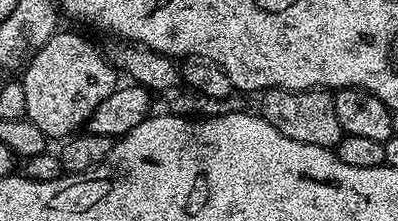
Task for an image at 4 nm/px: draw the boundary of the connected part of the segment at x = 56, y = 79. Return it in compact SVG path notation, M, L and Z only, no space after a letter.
M59 30L23 69L20 81L27 97L25 115L47 137L72 137L88 125L91 114L95 114L95 106L118 88L117 79L119 73L102 49L100 52L77 32Z

